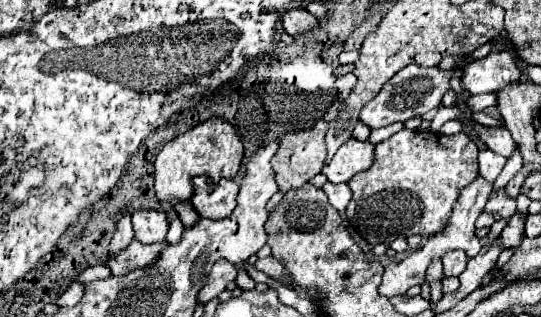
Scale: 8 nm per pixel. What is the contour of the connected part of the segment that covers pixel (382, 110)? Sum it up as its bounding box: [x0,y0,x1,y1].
[359,55,473,129]

